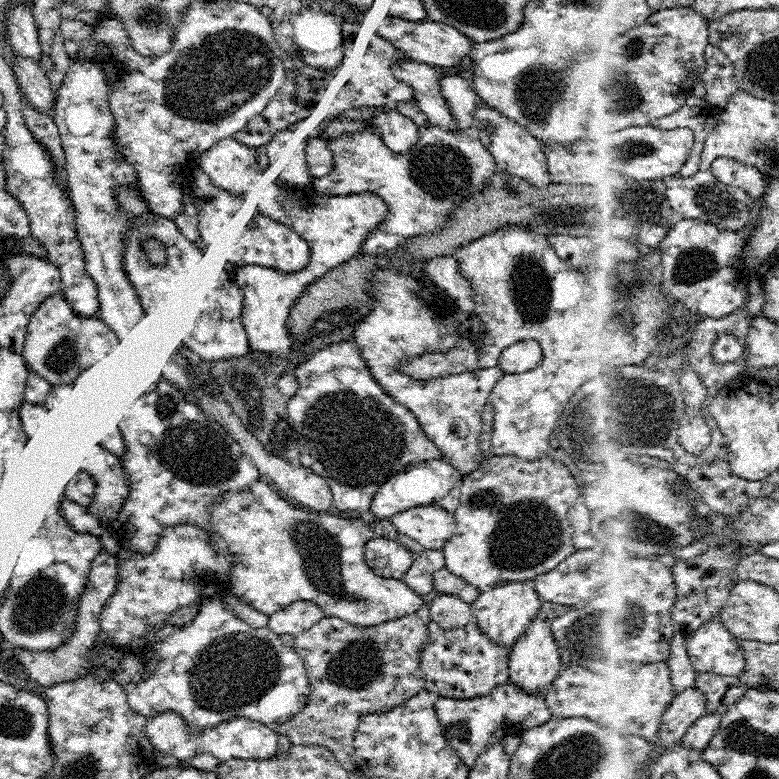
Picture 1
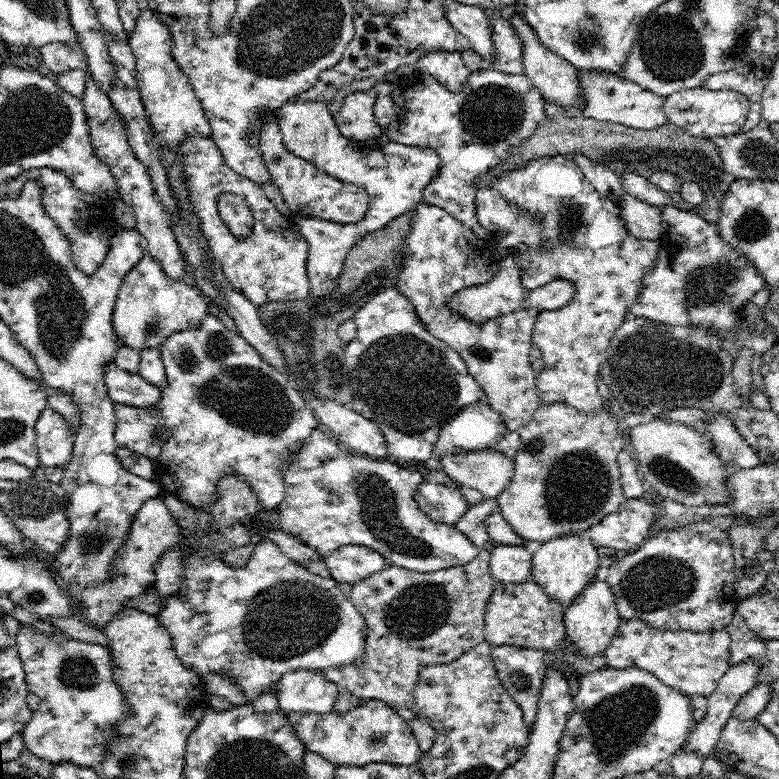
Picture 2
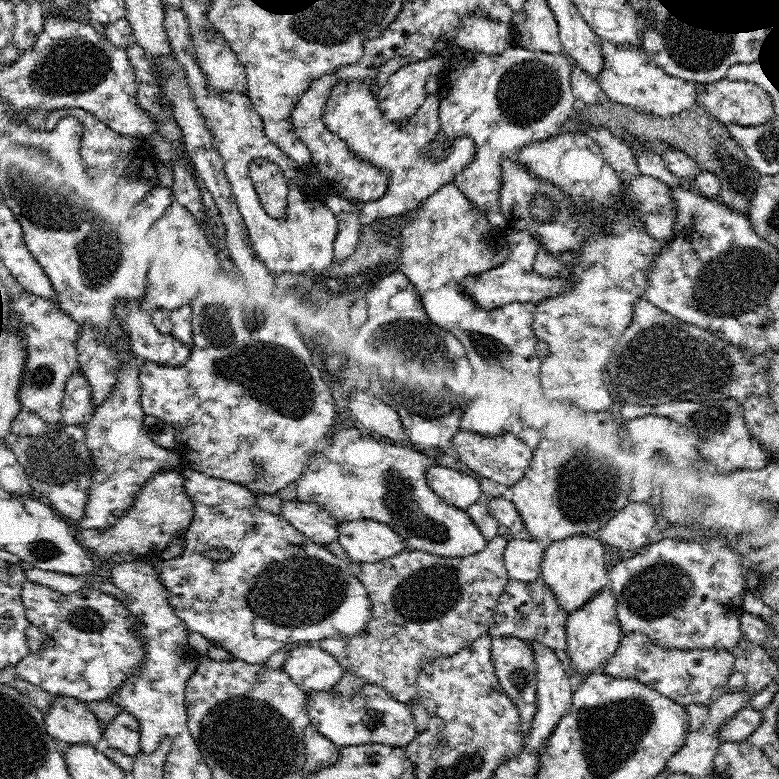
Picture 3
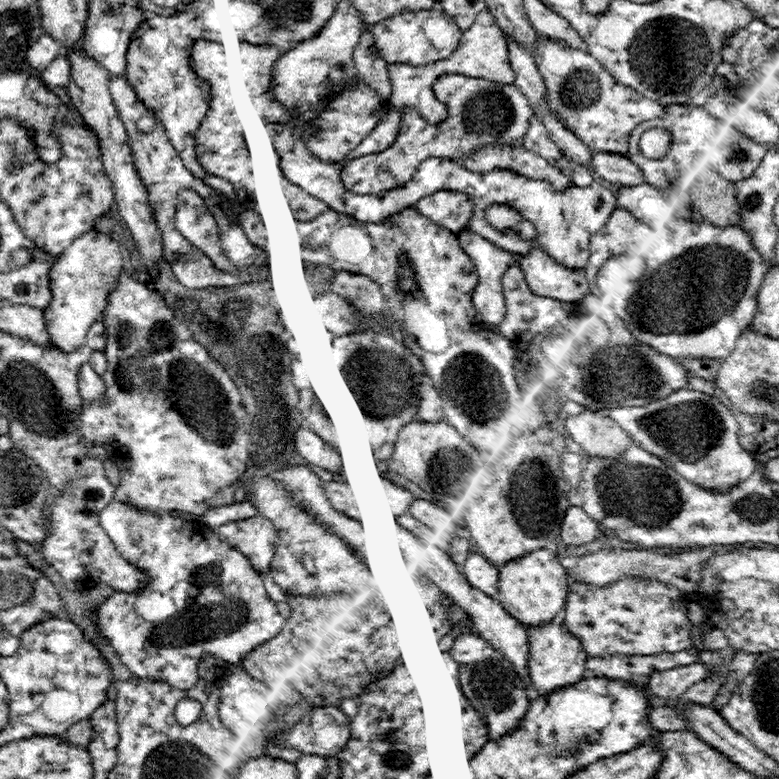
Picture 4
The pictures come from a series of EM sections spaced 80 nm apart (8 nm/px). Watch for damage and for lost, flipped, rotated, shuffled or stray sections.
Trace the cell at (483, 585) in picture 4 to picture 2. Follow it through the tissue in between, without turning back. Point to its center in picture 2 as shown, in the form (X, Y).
(510, 563)

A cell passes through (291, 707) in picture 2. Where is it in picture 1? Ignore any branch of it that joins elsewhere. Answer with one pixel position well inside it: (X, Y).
(240, 738)

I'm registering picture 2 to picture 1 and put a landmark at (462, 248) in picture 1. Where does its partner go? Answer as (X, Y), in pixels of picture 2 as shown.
(501, 183)

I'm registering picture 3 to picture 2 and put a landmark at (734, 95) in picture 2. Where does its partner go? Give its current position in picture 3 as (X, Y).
(755, 86)

